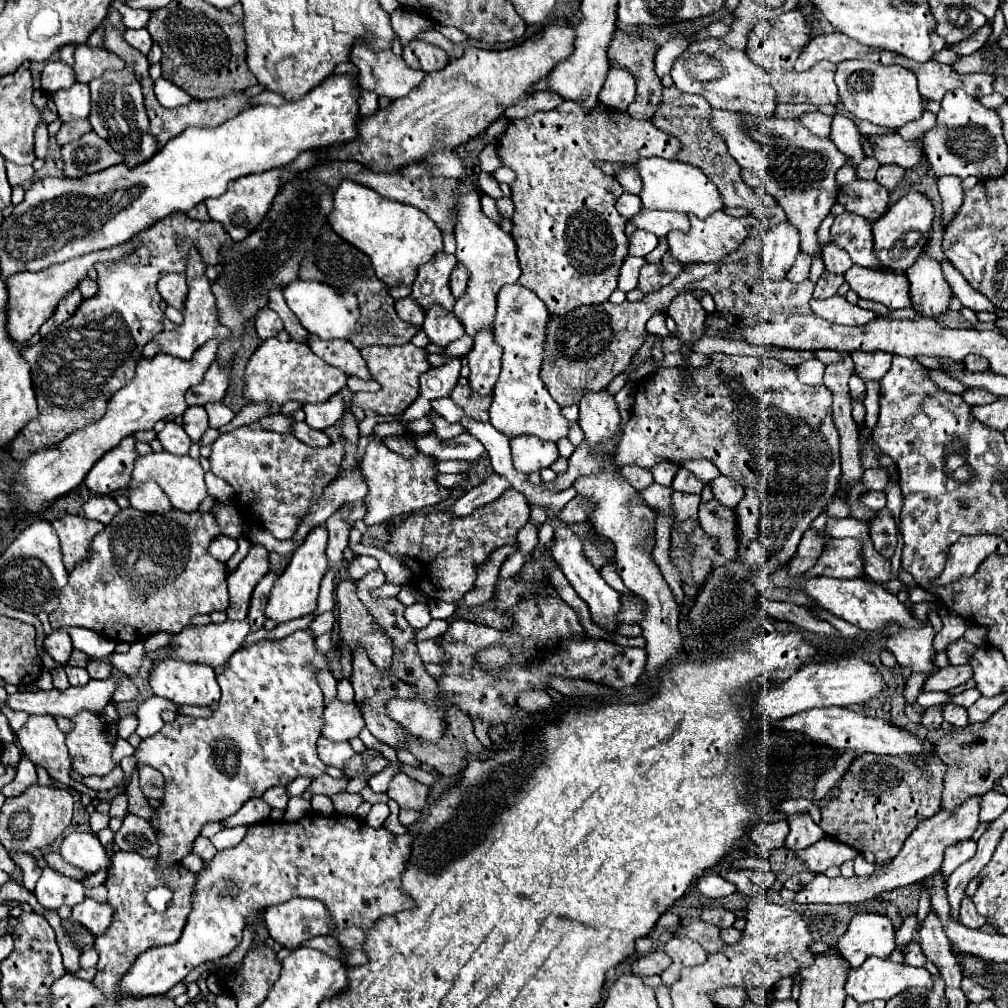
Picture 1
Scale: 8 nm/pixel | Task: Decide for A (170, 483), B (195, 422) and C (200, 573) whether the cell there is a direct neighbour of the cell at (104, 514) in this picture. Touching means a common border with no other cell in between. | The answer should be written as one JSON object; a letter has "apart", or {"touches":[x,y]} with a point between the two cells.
{"A":"apart","B":"apart","C":{"touches":[113,516]}}

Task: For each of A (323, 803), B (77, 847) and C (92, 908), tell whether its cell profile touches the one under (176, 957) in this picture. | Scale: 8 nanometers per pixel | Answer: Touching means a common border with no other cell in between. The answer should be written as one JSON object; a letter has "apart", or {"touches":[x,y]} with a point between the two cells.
{"A":{"touches":[323,814]},"B":"apart","C":"apart"}

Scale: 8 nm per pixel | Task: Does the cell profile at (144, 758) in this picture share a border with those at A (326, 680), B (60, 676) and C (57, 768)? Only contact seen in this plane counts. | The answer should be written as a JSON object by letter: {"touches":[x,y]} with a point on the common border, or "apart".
{"A":{"touches":[320,685]},"B":"apart","C":"apart"}

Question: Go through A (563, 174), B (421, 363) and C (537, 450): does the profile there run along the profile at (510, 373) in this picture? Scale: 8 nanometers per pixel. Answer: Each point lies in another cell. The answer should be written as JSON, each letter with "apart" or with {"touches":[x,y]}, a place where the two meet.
{"A":{"touches":[535,294]},"B":"apart","C":{"touches":[534,436]}}

